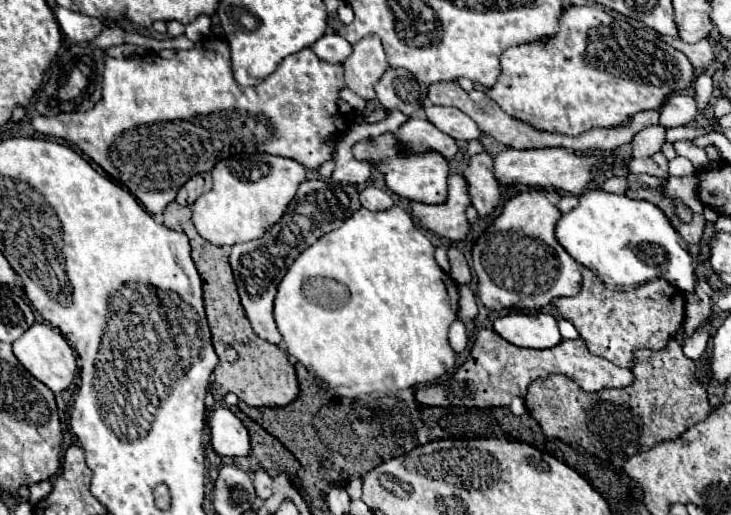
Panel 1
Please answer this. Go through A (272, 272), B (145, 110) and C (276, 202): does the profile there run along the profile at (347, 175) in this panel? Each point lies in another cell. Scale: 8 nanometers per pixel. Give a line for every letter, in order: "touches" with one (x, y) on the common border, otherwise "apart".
A: touches (344, 183)
B: touches (335, 145)
C: apart

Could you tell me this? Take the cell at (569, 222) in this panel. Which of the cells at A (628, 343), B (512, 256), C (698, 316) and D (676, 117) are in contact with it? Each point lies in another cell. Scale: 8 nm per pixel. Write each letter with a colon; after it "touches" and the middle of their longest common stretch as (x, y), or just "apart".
A: touches (634, 286)
B: touches (561, 244)
C: touches (696, 278)
D: apart

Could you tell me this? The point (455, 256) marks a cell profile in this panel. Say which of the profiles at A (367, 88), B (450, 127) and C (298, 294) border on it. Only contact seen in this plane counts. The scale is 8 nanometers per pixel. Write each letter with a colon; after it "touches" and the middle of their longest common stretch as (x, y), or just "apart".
A: apart
B: apart
C: touches (452, 279)

